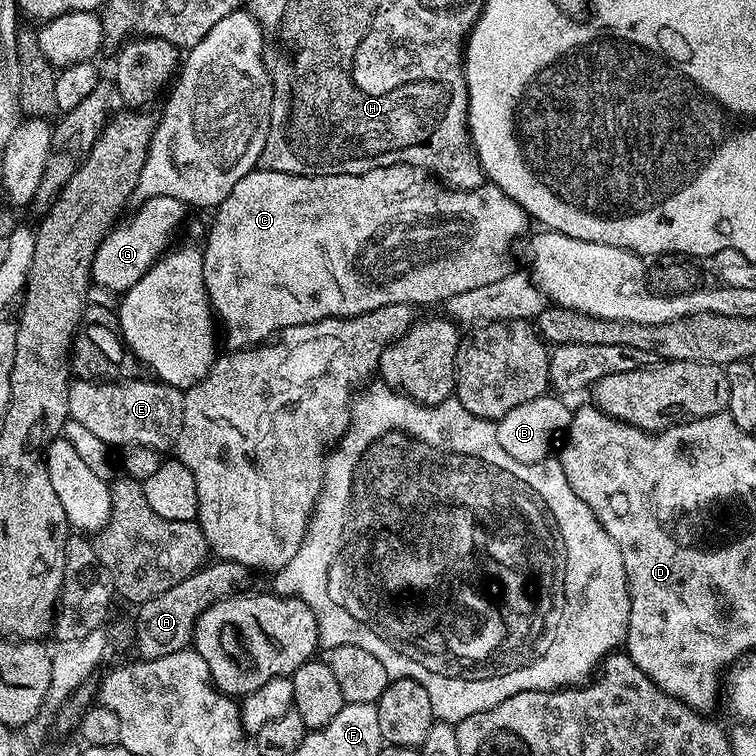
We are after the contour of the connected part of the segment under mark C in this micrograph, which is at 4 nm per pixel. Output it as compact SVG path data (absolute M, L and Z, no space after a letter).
M392 164L389 168L375 168L374 170L366 170L362 174L330 174L329 176L295 176L294 174L286 174L285 172L266 172L257 170L246 174L246 178L242 178L242 182L237 182L234 190L230 190L230 194L226 194L226 198L214 210L216 216L212 220L212 225L208 228L208 237L202 243L202 278L204 279L204 294L209 304L212 306L215 319L218 321L219 327L222 329L222 340L229 345L232 350L242 348L251 348L257 344L263 344L271 341L278 333L290 326L302 326L310 322L318 322L326 318L346 318L347 316L357 316L358 314L366 314L370 310L376 310L378 306L390 306L391 304L410 304L419 306L419 304L440 304L443 305L450 298L454 298L454 294L466 294L466 290L478 290L478 286L486 286L490 282L498 282L498 278L504 275L508 264L508 251L512 248L512 243L527 230L530 225L530 217L527 212L522 210L522 206L518 206L518 202L514 202L514 198L510 198L497 184L485 182L478 188L471 188L465 192L459 190L447 190L448 192L436 192L429 202L428 208L415 208L412 200L408 196L412 196L416 192L416 180L412 176L400 176L402 172L401 165Z

